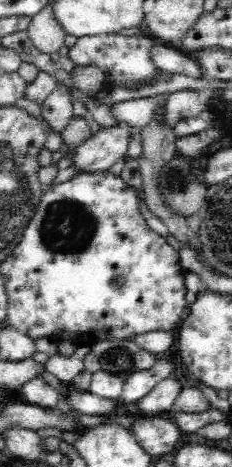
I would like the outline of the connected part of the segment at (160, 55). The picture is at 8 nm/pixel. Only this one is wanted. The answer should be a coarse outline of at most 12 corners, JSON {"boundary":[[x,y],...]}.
{"boundary":[[156,42],[151,49],[162,71],[204,77],[194,56],[170,44]]}

